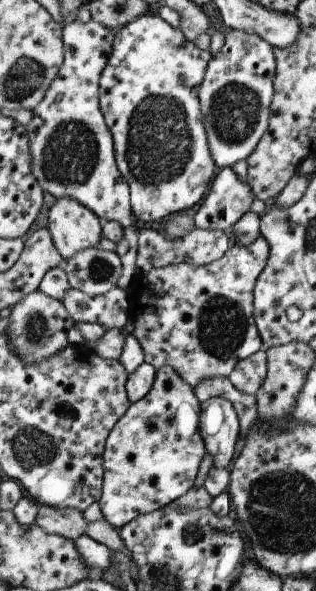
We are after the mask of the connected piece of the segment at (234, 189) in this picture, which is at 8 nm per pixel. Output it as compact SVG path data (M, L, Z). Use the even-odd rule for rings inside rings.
M230 168L213 175L202 205L193 215L193 225L202 230L221 230L234 226L245 213L254 197L250 187L235 177Z

